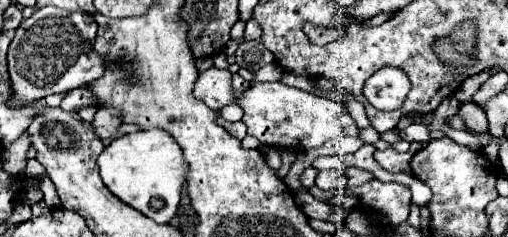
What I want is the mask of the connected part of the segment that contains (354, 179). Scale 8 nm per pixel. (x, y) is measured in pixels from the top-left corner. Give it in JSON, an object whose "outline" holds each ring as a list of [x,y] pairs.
{"outline":[[[351,167],[351,169],[347,169],[347,177],[349,177],[349,187],[355,187],[355,185],[361,185],[365,181],[371,181],[373,173],[357,169],[357,167]]]}

